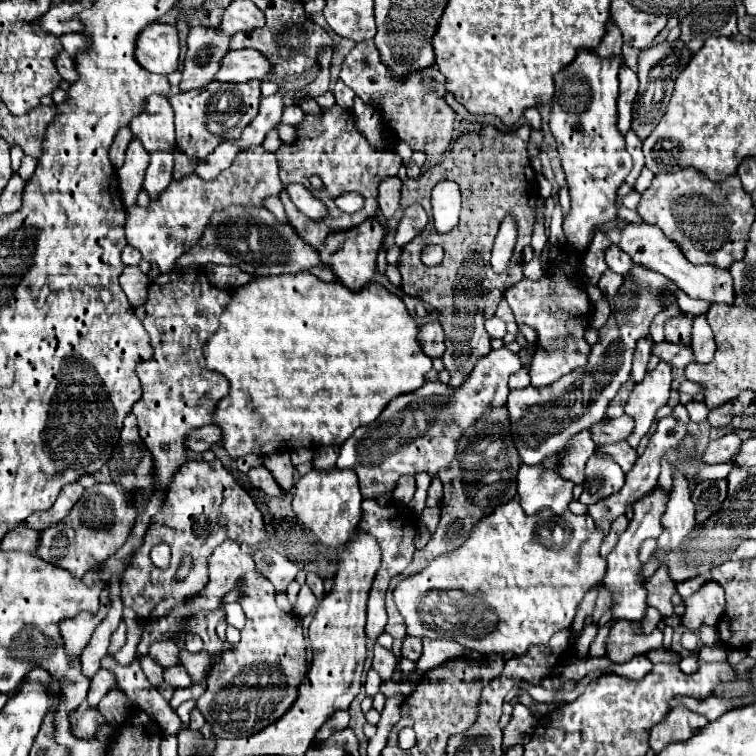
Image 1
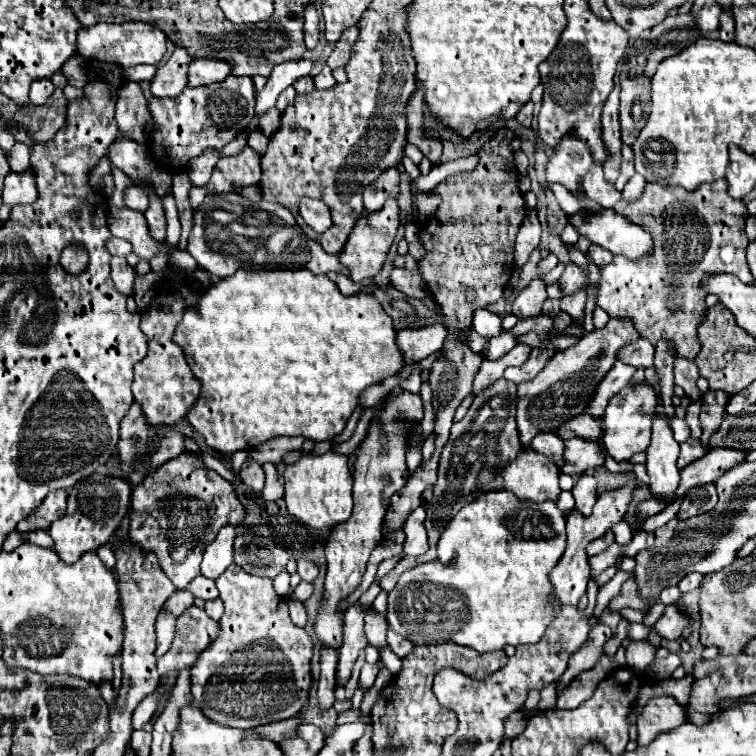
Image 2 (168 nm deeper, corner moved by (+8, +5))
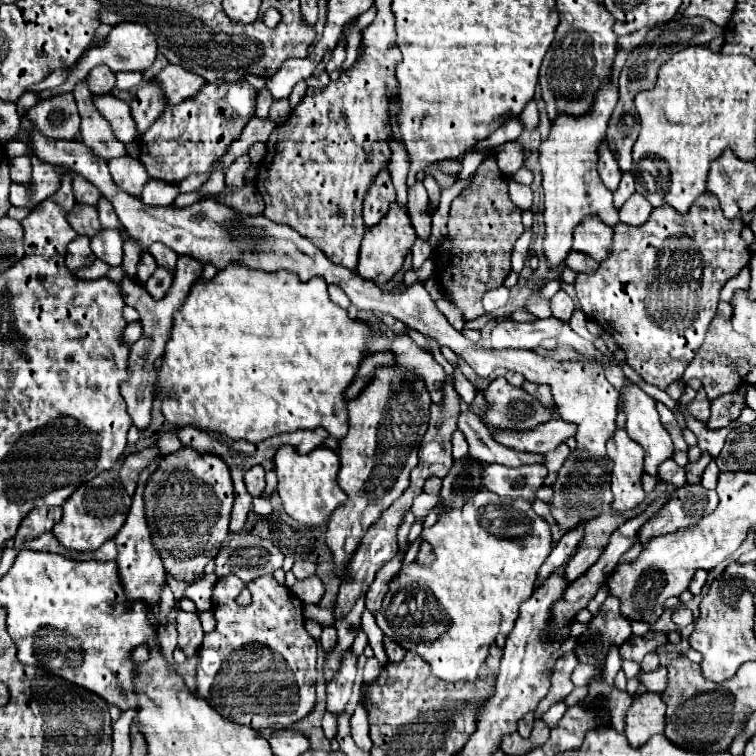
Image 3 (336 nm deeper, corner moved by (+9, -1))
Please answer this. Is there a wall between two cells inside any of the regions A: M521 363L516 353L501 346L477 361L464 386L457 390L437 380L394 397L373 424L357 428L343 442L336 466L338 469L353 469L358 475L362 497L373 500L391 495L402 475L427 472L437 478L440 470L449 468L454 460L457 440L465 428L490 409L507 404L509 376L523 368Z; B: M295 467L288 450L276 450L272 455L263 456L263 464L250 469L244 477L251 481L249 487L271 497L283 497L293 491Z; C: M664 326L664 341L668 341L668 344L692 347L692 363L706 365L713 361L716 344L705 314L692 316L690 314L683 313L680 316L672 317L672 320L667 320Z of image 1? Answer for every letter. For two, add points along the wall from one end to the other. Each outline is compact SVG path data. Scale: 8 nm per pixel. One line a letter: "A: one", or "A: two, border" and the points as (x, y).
A: one
B: two, border (262, 465), (269, 471), (275, 482), (286, 492)
C: two, border (694, 316), (691, 319), (690, 345)

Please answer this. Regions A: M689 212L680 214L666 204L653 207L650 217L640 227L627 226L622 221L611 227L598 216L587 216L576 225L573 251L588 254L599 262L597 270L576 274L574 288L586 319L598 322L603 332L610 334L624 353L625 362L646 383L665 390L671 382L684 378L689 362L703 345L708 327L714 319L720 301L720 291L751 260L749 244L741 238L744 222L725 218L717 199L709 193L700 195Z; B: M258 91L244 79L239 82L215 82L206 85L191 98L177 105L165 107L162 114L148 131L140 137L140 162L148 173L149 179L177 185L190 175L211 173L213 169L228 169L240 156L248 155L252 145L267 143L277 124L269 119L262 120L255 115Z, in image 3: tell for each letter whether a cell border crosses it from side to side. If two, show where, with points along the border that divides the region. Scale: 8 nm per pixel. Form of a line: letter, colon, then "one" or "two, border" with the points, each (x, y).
A: two, border (613, 227), (610, 246), (606, 250), (607, 256), (599, 263)
B: two, border (255, 115), (241, 131), (239, 137), (212, 165), (213, 168)

